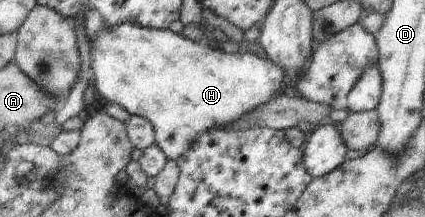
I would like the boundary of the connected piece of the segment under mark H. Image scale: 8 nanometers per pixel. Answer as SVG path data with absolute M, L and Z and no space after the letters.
M121 23L114 27L105 27L101 31L95 32L90 43L91 60L91 83L94 84L99 99L106 104L119 104L131 115L139 115L146 118L154 128L154 137L156 145L163 151L163 154L169 161L176 161L190 146L197 140L197 137L204 132L221 129L227 125L233 124L245 113L267 104L276 94L283 91L284 70L269 59L263 59L251 51L238 51L236 53L227 53L221 49L215 49L209 46L206 41L197 42L185 38L180 33L174 33L170 29L150 29L139 26L135 23Z

